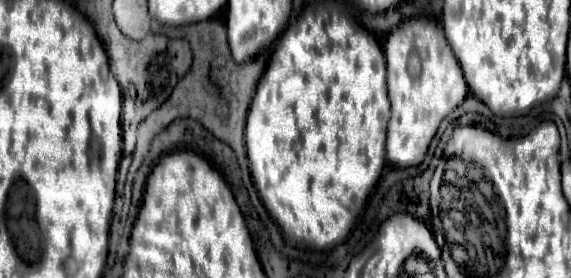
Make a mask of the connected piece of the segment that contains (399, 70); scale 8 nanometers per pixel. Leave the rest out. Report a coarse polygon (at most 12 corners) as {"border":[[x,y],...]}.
{"border":[[435,20],[387,36],[387,158],[417,166],[467,96]]}

